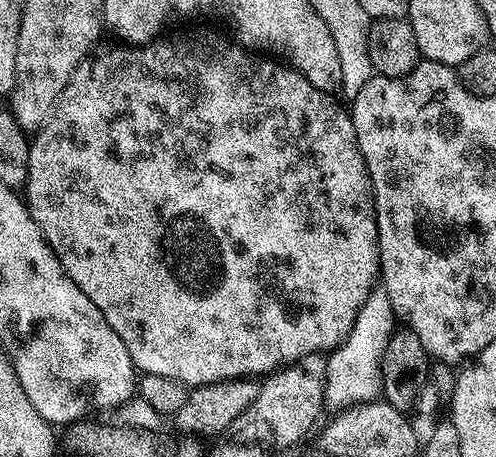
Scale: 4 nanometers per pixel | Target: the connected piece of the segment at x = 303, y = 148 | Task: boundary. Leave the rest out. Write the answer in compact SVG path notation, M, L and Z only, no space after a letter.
M197 33L194 37L173 37L170 41L158 39L144 47L117 47L121 49L105 49L94 52L79 63L79 67L71 75L63 95L57 100L57 105L49 115L49 120L36 130L29 146L29 166L27 179L23 186L23 200L29 207L29 213L41 229L45 241L55 251L63 271L103 311L103 319L111 323L115 335L123 339L123 347L127 347L127 355L131 355L133 368L142 374L167 375L167 379L181 381L186 387L210 385L220 381L230 381L236 377L260 378L284 366L303 359L312 353L328 354L344 341L355 323L355 315L359 315L359 307L367 299L374 285L379 281L381 256L377 246L377 212L373 206L373 184L365 166L363 155L357 146L357 136L353 119L348 108L345 109L336 100L336 96L321 93L311 83L305 81L304 75L285 63L278 63L273 59L266 59L261 55L254 55L242 46L234 43L228 36L216 37L213 33Z

